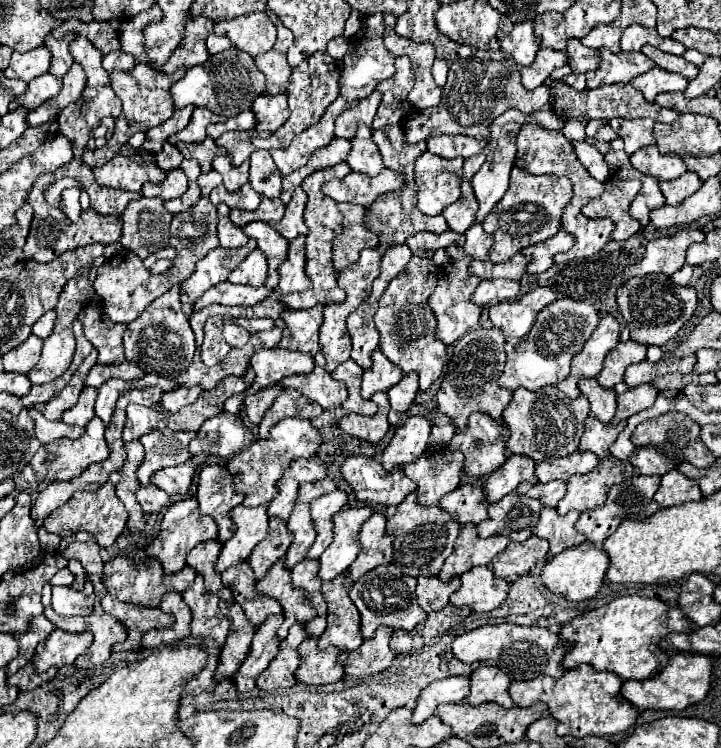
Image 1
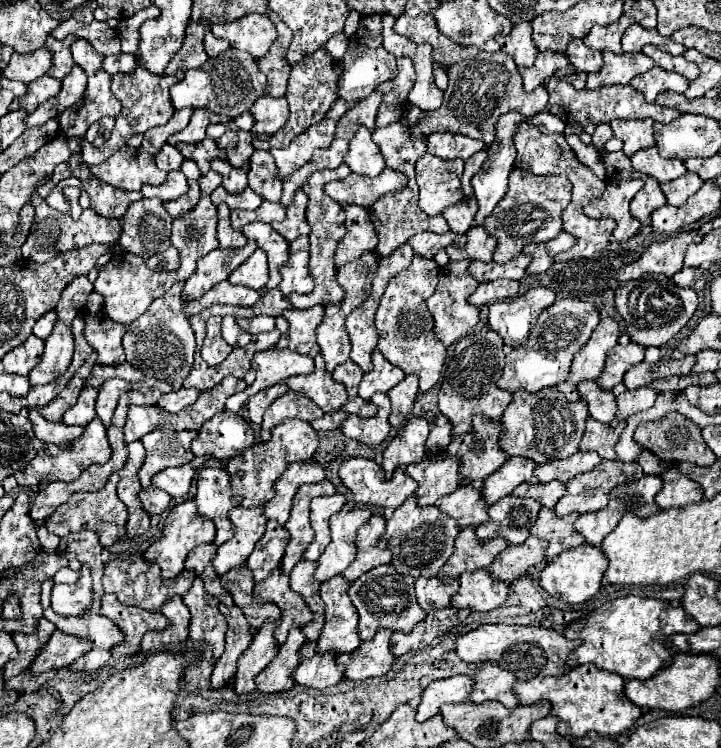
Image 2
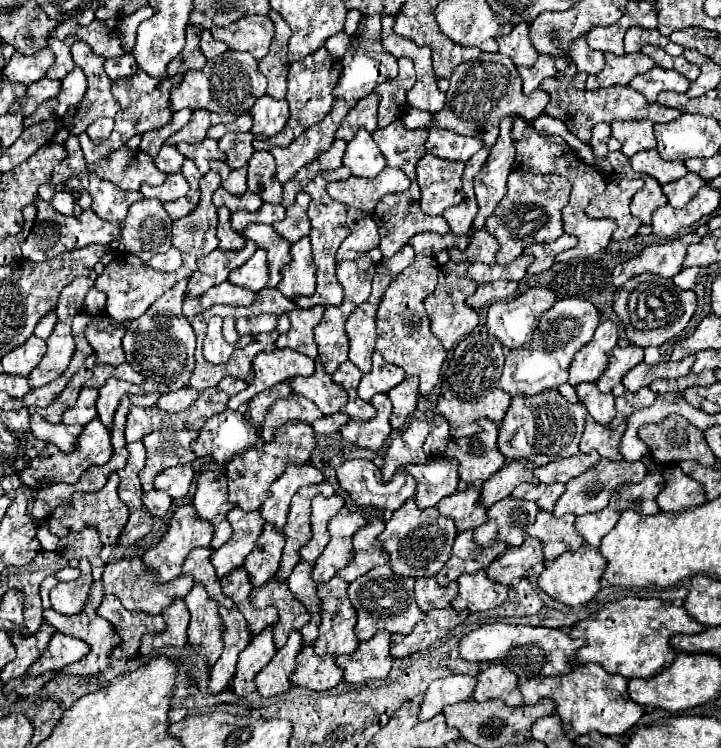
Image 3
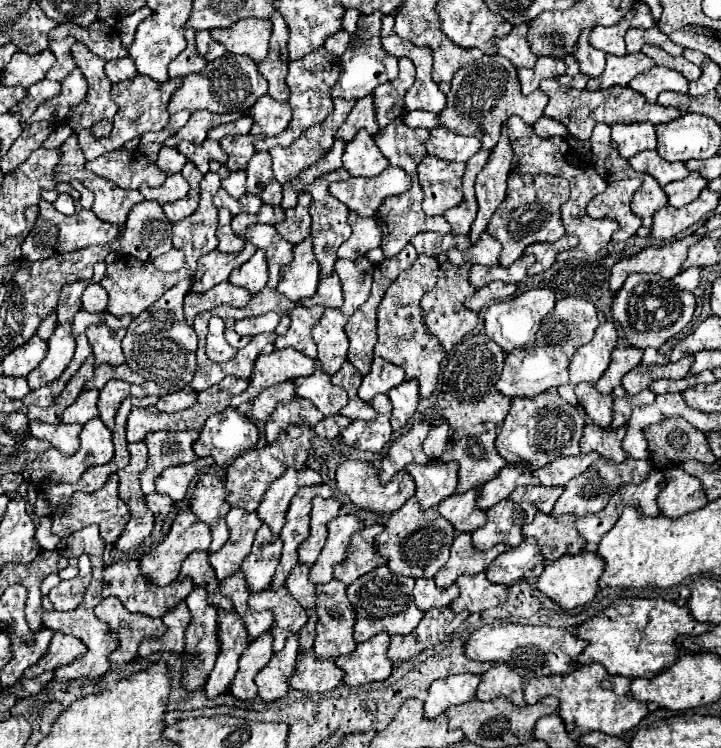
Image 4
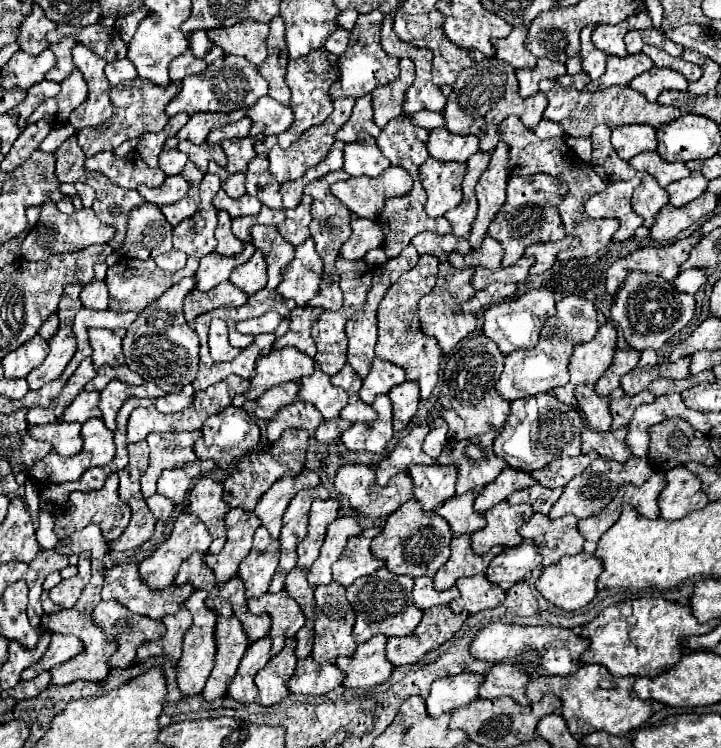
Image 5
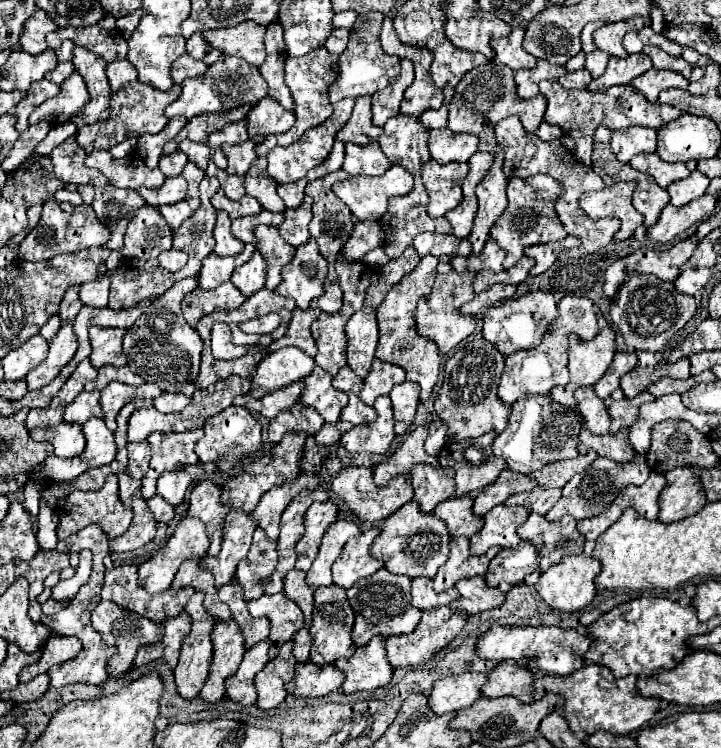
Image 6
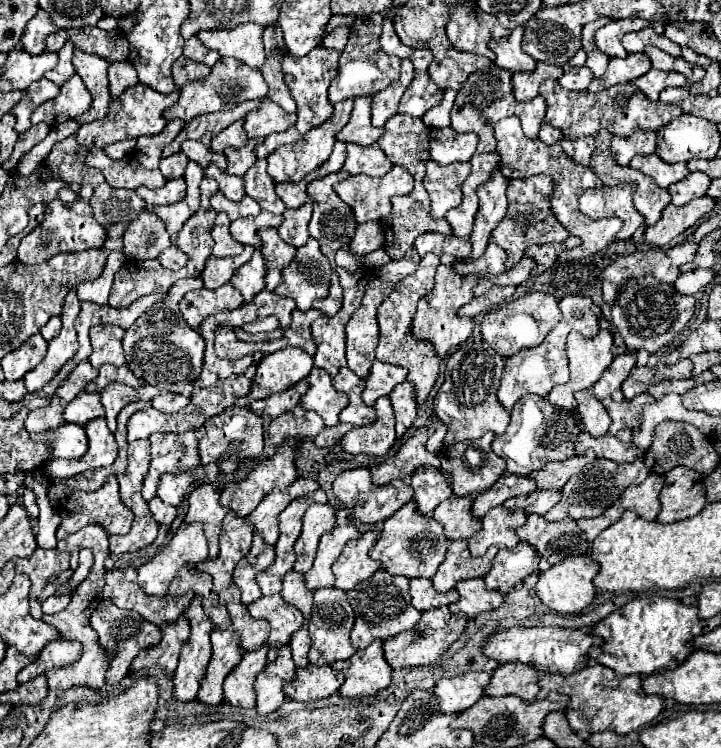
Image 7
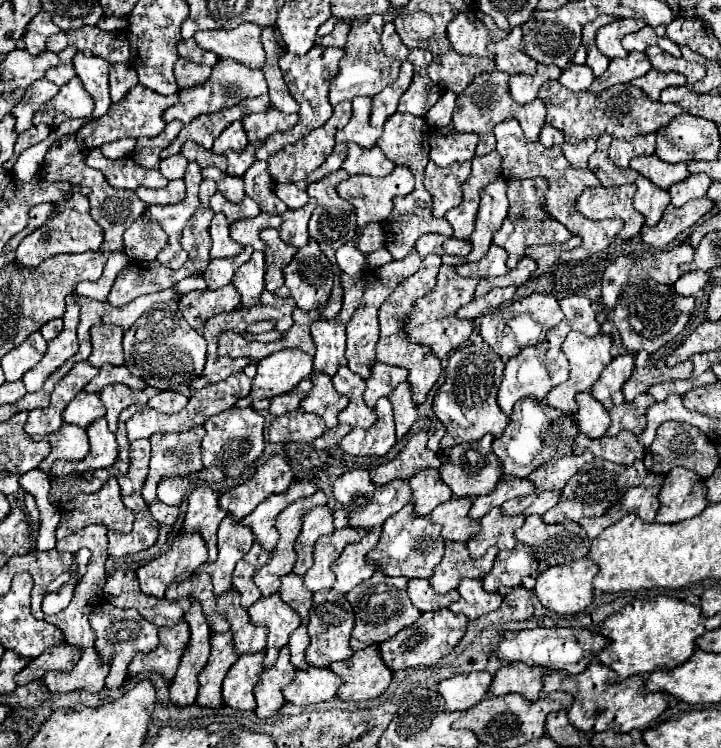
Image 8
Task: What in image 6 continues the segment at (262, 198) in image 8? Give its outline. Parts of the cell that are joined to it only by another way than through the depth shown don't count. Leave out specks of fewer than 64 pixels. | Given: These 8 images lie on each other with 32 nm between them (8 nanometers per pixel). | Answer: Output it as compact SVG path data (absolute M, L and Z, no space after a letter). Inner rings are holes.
M256 158L250 170L246 172L244 180L246 180L246 194L256 198L264 210L278 214L286 210L282 198L276 194L276 186L278 186L276 180L272 180L272 176L268 176L266 172L266 158Z

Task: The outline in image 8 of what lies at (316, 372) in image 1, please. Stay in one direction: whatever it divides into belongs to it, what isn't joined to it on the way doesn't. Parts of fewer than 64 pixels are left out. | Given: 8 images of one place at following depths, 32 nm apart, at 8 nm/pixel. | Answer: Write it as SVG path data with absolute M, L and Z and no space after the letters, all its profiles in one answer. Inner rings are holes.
M316 374L314 388L300 402L300 408L320 416L326 428L334 428L338 424L338 414L344 410L344 406L348 406L348 396L342 396L334 390L332 378L328 374Z

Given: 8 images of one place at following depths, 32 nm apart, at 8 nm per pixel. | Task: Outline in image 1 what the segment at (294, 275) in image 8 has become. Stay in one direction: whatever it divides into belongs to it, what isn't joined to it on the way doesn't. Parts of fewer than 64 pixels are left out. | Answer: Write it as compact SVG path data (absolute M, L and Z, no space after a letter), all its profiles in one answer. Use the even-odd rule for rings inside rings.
M306 236L294 238L290 242L286 262L278 268L278 272L280 272L278 290L282 294L306 292L308 288L312 288L312 280L308 280L308 274L304 272L304 264L306 264L306 248L304 248L304 244L306 244Z

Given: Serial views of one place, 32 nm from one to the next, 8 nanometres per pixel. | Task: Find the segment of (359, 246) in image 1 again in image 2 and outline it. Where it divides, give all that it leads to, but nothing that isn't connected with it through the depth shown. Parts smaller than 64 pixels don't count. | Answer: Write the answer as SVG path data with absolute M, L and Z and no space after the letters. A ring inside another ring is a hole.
M344 206L346 210L346 236L340 240L336 248L336 266L358 260L362 252L374 250L378 244L378 234L374 224L368 218L368 212L360 206Z

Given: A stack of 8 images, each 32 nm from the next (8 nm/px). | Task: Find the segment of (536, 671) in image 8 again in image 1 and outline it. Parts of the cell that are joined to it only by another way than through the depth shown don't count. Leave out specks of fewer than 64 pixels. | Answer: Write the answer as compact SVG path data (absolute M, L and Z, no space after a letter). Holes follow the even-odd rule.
M482 662L478 670L472 672L470 680L472 680L472 688L470 694L466 696L468 704L478 706L482 702L496 702L504 708L514 708L512 696L508 696L512 676L496 668L496 664Z

